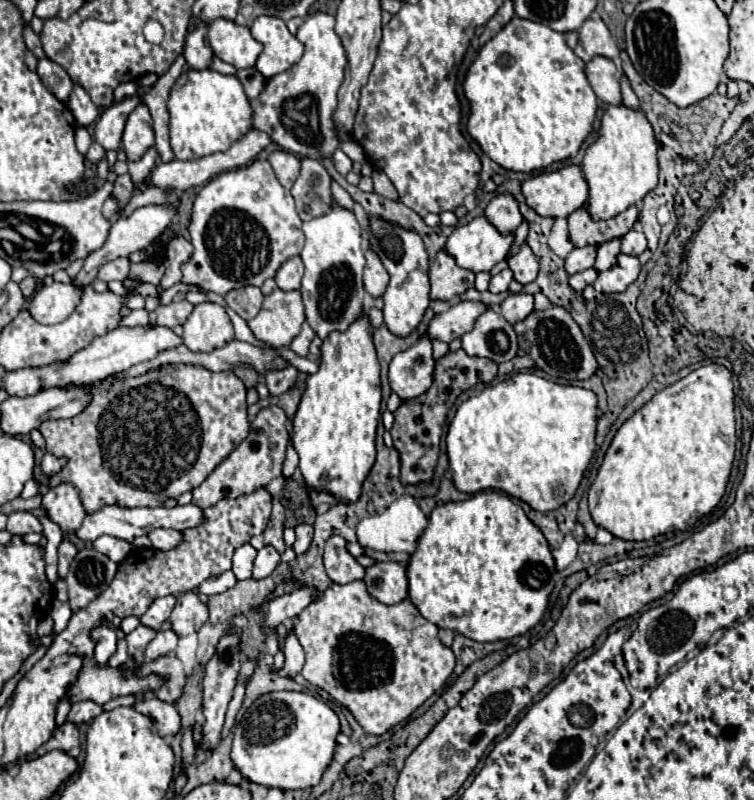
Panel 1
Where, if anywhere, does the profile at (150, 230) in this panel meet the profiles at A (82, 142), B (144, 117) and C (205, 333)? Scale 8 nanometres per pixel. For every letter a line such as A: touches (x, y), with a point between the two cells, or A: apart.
A: apart
B: apart
C: apart

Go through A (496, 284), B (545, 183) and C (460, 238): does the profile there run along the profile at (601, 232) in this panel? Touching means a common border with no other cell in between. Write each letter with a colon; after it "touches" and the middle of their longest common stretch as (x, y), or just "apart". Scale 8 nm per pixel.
A: apart
B: touches (575, 210)
C: apart

